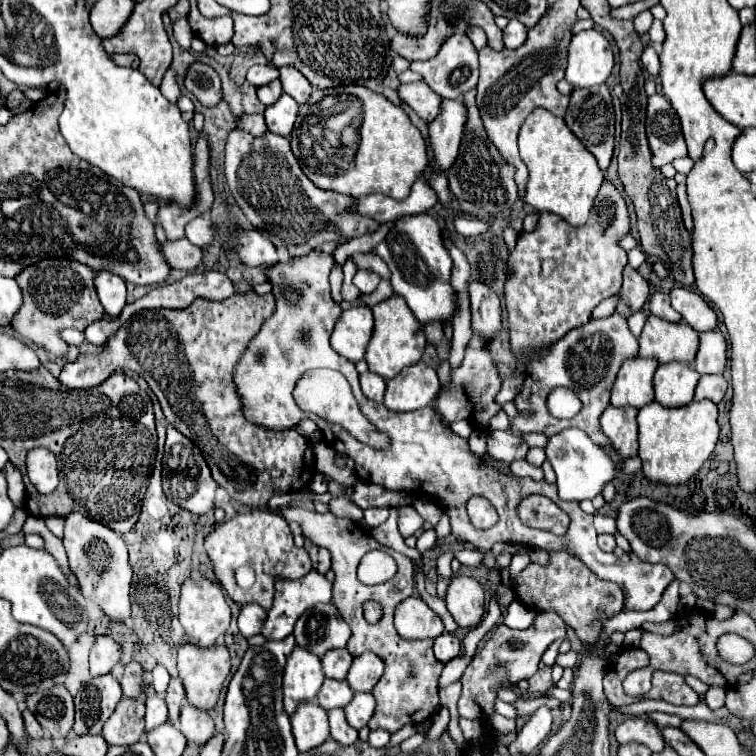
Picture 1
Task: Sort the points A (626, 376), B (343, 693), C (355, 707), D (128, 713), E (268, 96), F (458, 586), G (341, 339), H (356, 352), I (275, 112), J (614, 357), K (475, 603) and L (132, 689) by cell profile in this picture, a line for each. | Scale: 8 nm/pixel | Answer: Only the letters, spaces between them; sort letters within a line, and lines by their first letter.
A
B
C
D
E
F K
G H
I
J
L

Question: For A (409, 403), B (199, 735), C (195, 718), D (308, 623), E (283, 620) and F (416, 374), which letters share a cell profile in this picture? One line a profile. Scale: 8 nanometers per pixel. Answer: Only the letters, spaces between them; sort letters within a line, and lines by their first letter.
A F
B C
D
E

